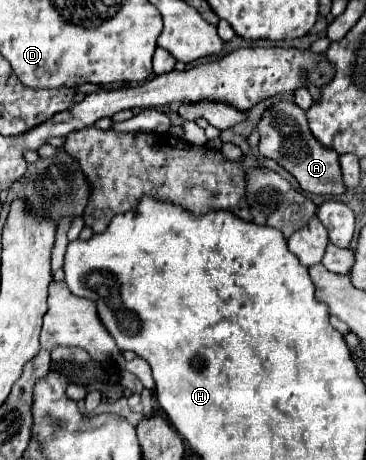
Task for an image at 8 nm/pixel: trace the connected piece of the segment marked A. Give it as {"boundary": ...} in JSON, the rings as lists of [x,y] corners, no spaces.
{"boundary":[[[278,101],[270,111],[264,113],[258,131],[262,133],[260,137],[260,155],[270,157],[278,161],[288,173],[296,177],[300,187],[306,193],[314,195],[342,195],[346,191],[346,185],[342,181],[340,173],[340,163],[338,163],[338,153],[330,147],[324,147],[318,143],[308,127],[306,113],[296,105],[288,101]]]}

